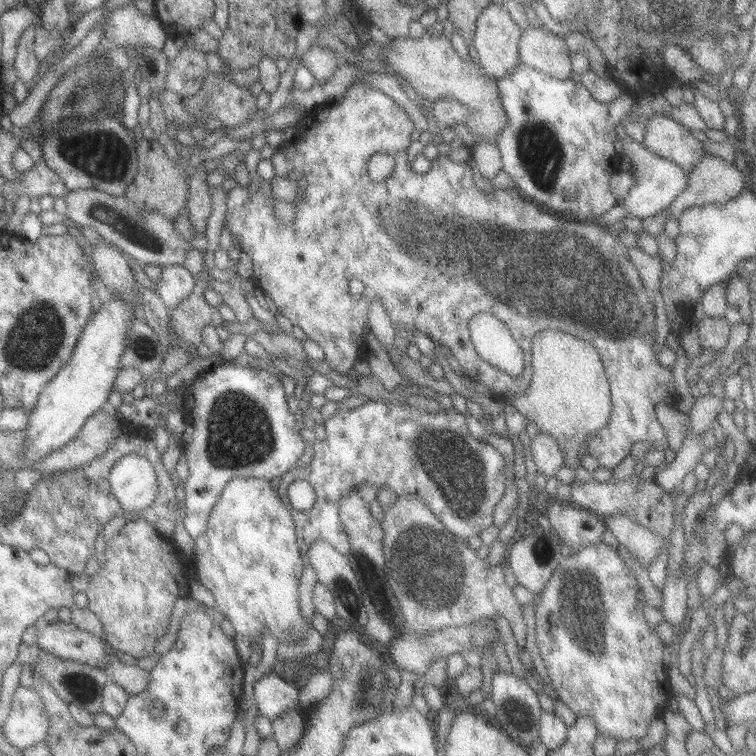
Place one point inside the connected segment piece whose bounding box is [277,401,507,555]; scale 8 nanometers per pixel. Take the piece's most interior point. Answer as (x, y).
(431, 456)

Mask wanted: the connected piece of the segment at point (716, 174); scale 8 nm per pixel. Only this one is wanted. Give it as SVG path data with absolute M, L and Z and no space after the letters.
M705 155L701 157L691 167L689 172L686 172L686 185L679 194L675 195L675 198L670 202L667 214L661 211L657 215L651 216L651 218L641 218L642 232L653 237L656 237L664 222L669 218L678 218L679 214L690 206L701 206L704 204L716 204L720 205L732 198L735 198L744 188L748 187L748 176L741 171L735 169L734 164L729 164L723 161L720 157L713 157L712 155Z

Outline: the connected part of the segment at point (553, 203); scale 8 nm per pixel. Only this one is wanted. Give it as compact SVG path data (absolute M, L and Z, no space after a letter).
M520 63L509 74L495 78L493 82L506 116L506 125L497 135L495 145L500 154L501 169L511 179L516 191L536 206L560 211L569 218L601 221L604 213L617 204L609 190L613 173L611 162L615 162L611 158L616 151L614 125L621 122L634 105L633 98L621 92L615 100L602 103L594 100L582 84L574 82L571 77L551 78Z

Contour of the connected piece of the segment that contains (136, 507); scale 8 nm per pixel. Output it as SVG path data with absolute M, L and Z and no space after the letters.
M133 453L122 456L109 469L110 493L130 517L139 515L156 498L156 481L152 464Z

